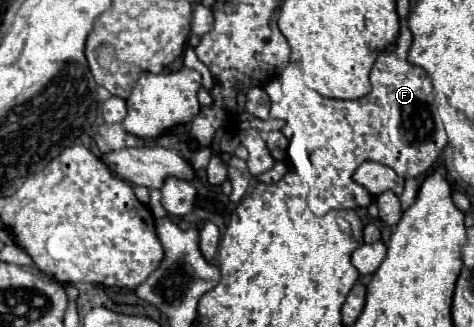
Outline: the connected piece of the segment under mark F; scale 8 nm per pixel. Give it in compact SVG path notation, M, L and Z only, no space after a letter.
M402 23L399 32L394 51L390 51L390 53L384 53L384 51L382 51L382 53L378 55L378 59L376 59L376 63L374 63L374 67L372 67L372 73L370 73L372 91L370 91L366 97L356 99L356 101L340 101L340 99L328 99L328 97L322 97L320 93L316 93L316 91L304 87L304 89L294 97L294 103L277 103L275 105L278 107L277 111L279 109L280 112L285 113L282 114L280 118L286 121L286 125L281 131L289 140L288 159L290 159L294 171L296 171L296 173L298 173L298 175L300 175L300 177L310 185L310 193L308 193L308 199L306 199L306 201L308 201L308 207L312 209L312 213L316 213L316 215L324 215L324 213L328 213L328 211L332 211L332 209L356 209L356 207L366 207L366 205L370 203L370 195L368 195L368 191L366 191L364 187L360 187L358 183L352 183L352 173L354 173L354 169L356 169L360 163L364 163L364 161L378 161L378 163L386 163L388 167L392 167L392 169L394 169L400 177L404 177L404 179L408 179L408 177L420 177L420 175L424 175L424 173L426 173L426 171L436 163L436 159L440 157L444 145L448 143L444 123L442 123L442 119L440 119L440 115L438 115L438 103L434 101L432 79L430 79L430 75L428 75L422 67L408 63L407 55L413 40L412 33L410 29L408 29L406 23Z

